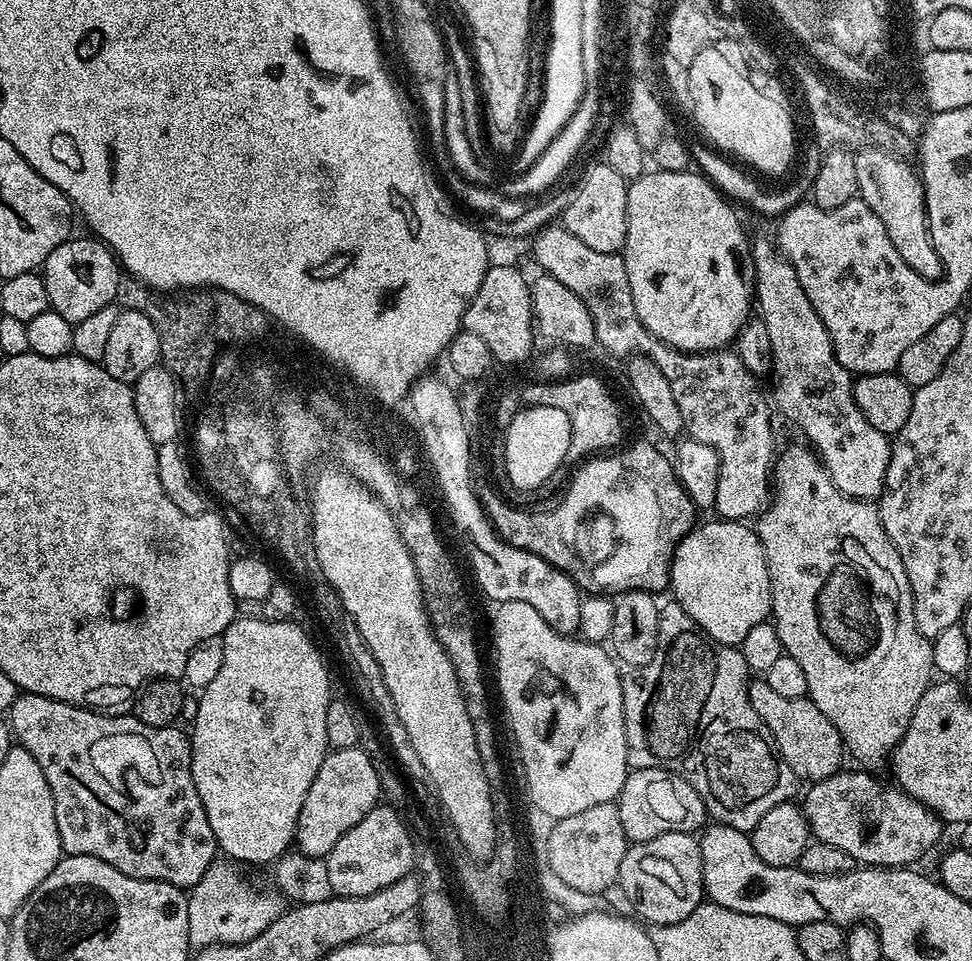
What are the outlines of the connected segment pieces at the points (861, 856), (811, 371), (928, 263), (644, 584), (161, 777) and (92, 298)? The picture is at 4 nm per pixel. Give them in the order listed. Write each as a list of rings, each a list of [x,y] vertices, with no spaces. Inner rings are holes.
[[[868,770],[835,772],[830,778],[817,780],[802,799],[802,811],[808,820],[808,831],[821,844],[829,844],[838,850],[846,850],[850,858],[864,866],[877,868],[903,868],[915,865],[915,860],[927,850],[931,844],[940,840],[942,821],[935,812],[929,812],[924,805],[899,787],[883,788]]]
[[[753,239],[750,247],[756,267],[754,300],[758,305],[759,319],[764,320],[766,330],[770,330],[770,372],[771,375],[776,375],[776,400],[782,407],[788,408],[789,418],[804,431],[803,439],[819,456],[834,484],[847,496],[854,496],[857,500],[875,501],[884,488],[886,466],[892,457],[889,437],[882,430],[874,430],[874,426],[870,426],[870,422],[866,422],[866,418],[858,410],[852,397],[853,373],[845,370],[842,362],[838,362],[830,334],[822,318],[818,318],[818,310],[810,306],[806,290],[802,290],[802,282],[798,282],[798,274],[794,274],[794,266],[790,266],[790,262],[771,239]]]
[[[869,146],[855,153],[858,170],[858,196],[878,214],[894,250],[902,257],[902,262],[910,266],[922,278],[939,280],[944,274],[944,263],[932,241],[930,213],[926,199],[926,189],[921,177],[904,160],[895,156],[896,152],[884,146]]]
[[[636,444],[625,452],[619,452],[600,454],[581,463],[577,467],[581,468],[577,470],[576,477],[568,488],[568,500],[562,501],[553,512],[529,510],[526,515],[520,516],[520,506],[515,503],[509,502],[500,508],[505,497],[496,491],[483,504],[488,519],[507,544],[538,554],[555,568],[568,573],[568,577],[581,590],[592,594],[607,593],[607,588],[656,590],[660,579],[663,576],[665,579],[671,569],[677,544],[693,531],[698,509],[688,491],[680,485],[675,463],[669,457],[667,460],[654,445]]]
[[[26,692],[17,695],[15,702],[8,707],[6,713],[6,723],[10,729],[11,735],[14,737],[15,743],[27,750],[30,754],[34,756],[34,762],[38,762],[38,766],[42,766],[42,774],[46,774],[46,782],[50,786],[52,791],[52,797],[54,798],[54,818],[58,822],[58,834],[60,835],[60,846],[61,849],[69,856],[93,856],[98,858],[102,862],[106,862],[110,866],[114,866],[118,870],[122,870],[122,874],[127,876],[133,876],[139,880],[161,880],[167,884],[172,884],[174,887],[181,890],[191,890],[206,874],[207,868],[212,864],[213,861],[217,859],[218,856],[218,845],[216,839],[214,838],[214,830],[210,830],[210,818],[206,818],[206,810],[202,806],[202,798],[198,798],[198,790],[194,786],[194,778],[192,777],[192,745],[190,743],[189,737],[184,736],[179,732],[179,727],[169,726],[167,728],[155,728],[154,726],[146,726],[142,721],[137,720],[135,716],[131,714],[125,714],[125,716],[112,716],[116,714],[105,714],[100,710],[93,710],[91,708],[86,708],[83,706],[77,706],[74,704],[67,704],[61,700],[51,700],[45,696],[39,696],[33,692]]]
[[[70,238],[58,246],[42,265],[42,275],[46,282],[46,294],[51,311],[62,314],[72,324],[90,318],[102,306],[113,303],[122,287],[122,269],[107,244],[99,239],[76,240]]]

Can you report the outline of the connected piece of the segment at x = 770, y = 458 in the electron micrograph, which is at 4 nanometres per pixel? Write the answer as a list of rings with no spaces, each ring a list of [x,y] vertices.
[[[549,226],[541,228],[536,233],[532,244],[532,256],[536,259],[536,264],[541,273],[548,273],[558,281],[562,282],[564,286],[568,286],[586,304],[586,308],[590,312],[590,316],[594,320],[594,330],[596,331],[596,344],[599,347],[604,347],[606,351],[612,356],[624,356],[623,358],[631,358],[637,354],[641,356],[648,356],[658,366],[658,370],[662,370],[662,374],[666,378],[666,382],[670,382],[670,390],[674,390],[674,402],[678,402],[678,410],[684,419],[684,426],[687,435],[693,440],[706,442],[708,446],[713,448],[720,459],[720,473],[718,474],[718,486],[716,487],[716,502],[714,505],[714,512],[717,517],[726,520],[738,520],[741,522],[747,521],[747,516],[751,518],[759,517],[760,513],[764,511],[766,505],[770,500],[770,477],[774,472],[774,451],[772,452],[772,432],[768,429],[768,420],[764,416],[756,416],[756,384],[758,384],[757,377],[744,369],[744,363],[740,361],[740,357],[732,350],[717,350],[715,352],[679,352],[677,348],[672,348],[668,344],[662,343],[659,338],[652,336],[646,330],[646,326],[642,326],[642,322],[638,318],[638,314],[634,310],[634,298],[630,294],[630,282],[626,274],[626,266],[624,265],[623,255],[615,252],[599,252],[598,250],[590,250],[590,246],[586,246],[586,242],[578,242],[578,238],[574,238],[574,234],[567,232],[562,226]]]

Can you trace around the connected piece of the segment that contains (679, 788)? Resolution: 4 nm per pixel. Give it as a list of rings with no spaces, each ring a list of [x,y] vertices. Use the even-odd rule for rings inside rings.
[[[667,768],[631,769],[620,791],[616,809],[622,818],[622,830],[632,844],[641,844],[671,832],[695,833],[706,820],[706,809],[698,790],[694,790],[683,776]]]

